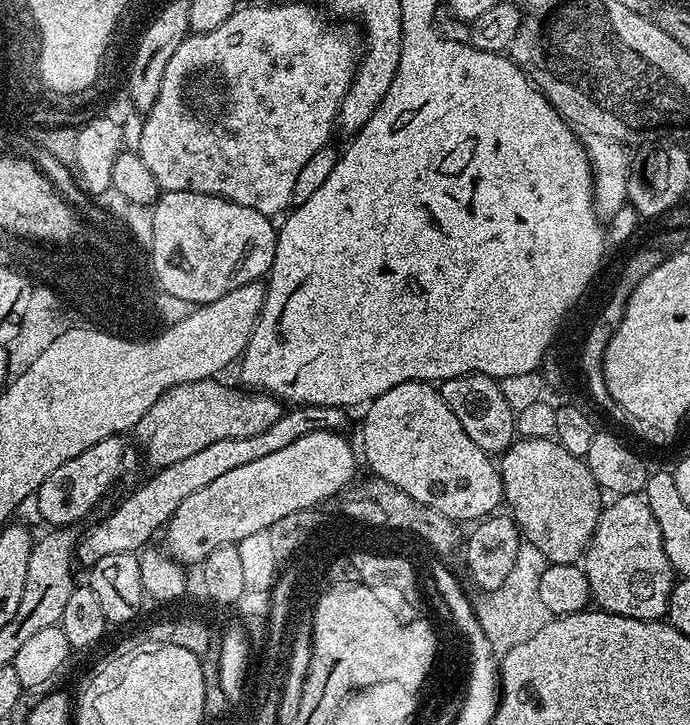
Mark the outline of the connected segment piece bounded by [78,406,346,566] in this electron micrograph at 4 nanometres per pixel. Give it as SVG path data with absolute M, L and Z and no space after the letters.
M311 406L289 407L262 434L254 434L251 438L222 438L222 442L214 442L190 458L182 458L182 462L174 462L170 466L153 471L152 477L137 492L132 492L104 521L93 526L88 533L78 540L78 560L84 566L98 562L98 558L106 558L106 554L122 554L123 552L139 553L153 538L156 531L163 529L168 520L178 510L178 506L194 490L202 490L202 486L210 486L214 478L222 478L230 470L238 466L247 466L257 458L266 458L266 454L274 454L274 450L282 450L290 446L290 442L298 442L308 432L343 429L345 409L314 408Z

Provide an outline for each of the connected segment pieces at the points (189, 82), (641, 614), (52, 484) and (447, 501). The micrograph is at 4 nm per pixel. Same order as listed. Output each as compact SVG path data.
M248 4L245 8L244 5L237 7L236 11L230 14L230 18L226 18L226 22L218 26L218 30L189 34L171 55L162 77L157 101L143 117L139 149L142 162L150 166L150 174L154 174L156 185L165 192L201 192L221 196L230 202L238 202L238 206L250 206L263 216L279 217L292 204L294 181L298 178L302 166L306 166L308 159L329 143L332 124L334 128L340 114L340 103L346 90L352 85L352 74L356 71L357 60L357 45L355 48L334 25L327 24L308 4Z
M639 492L615 497L611 502L613 504L609 508L607 505L601 511L600 521L596 523L592 540L582 557L582 567L592 586L595 603L600 603L597 605L603 611L626 618L659 620L667 617L674 573L670 558L666 558L666 550L662 546L662 530L658 530L658 521L650 510L650 502Z
M123 435L111 436L98 442L90 450L78 454L78 458L70 458L70 462L62 462L46 482L34 493L36 508L48 526L72 526L83 516L88 516L96 508L96 503L116 484L116 479L124 472L124 455L128 448L124 445Z
M422 380L402 382L394 386L394 390L386 390L386 394L371 401L366 411L362 451L365 454L364 464L372 467L373 477L392 483L422 506L433 507L457 522L479 522L493 515L499 509L496 508L499 504L505 503L497 461L489 453L474 446L470 434L462 430L462 422L454 418L454 410L450 410L450 406L446 406L441 398L439 387Z

